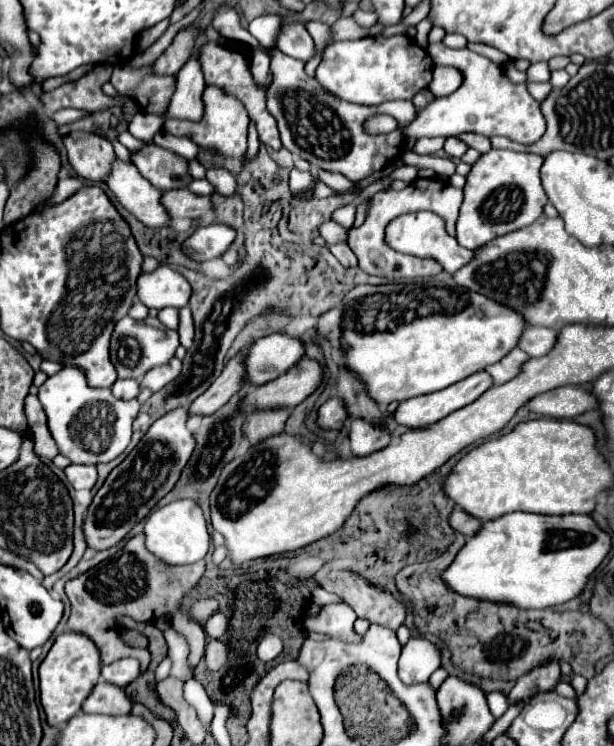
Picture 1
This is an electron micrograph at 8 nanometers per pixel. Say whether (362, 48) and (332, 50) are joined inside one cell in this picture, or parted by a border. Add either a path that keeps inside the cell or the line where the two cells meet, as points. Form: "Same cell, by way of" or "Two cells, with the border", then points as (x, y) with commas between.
Same cell, by way of (332, 49)

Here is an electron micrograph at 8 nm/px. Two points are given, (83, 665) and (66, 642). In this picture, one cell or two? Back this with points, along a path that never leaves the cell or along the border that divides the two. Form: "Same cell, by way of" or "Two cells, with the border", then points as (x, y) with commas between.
Same cell, by way of (86, 656)

